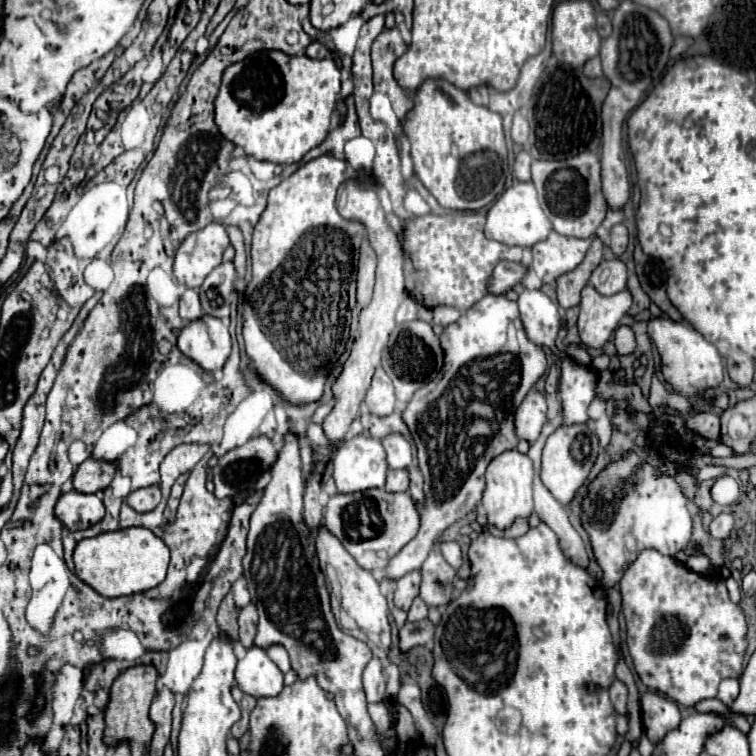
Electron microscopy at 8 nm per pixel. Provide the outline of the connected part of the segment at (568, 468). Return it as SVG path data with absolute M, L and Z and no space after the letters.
M568 425L558 427L546 441L544 453L542 453L542 467L540 467L540 479L546 485L546 489L554 495L554 499L562 507L570 507L572 499L578 495L580 487L586 483L590 469L594 467L598 457L598 439L592 433L590 425Z

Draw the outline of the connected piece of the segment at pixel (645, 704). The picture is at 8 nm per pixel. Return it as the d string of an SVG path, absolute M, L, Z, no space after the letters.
M646 691L640 697L640 709L644 733L653 743L658 743L680 723L680 711L676 703L654 691Z

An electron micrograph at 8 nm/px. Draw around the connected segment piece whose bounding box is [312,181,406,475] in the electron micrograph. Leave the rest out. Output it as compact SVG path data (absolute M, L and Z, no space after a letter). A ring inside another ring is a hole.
M348 181L340 187L338 191L338 197L336 197L336 207L340 211L340 215L344 219L356 219L360 223L366 225L366 231L368 231L368 239L370 239L370 245L372 249L376 251L378 255L378 269L376 269L376 285L374 285L374 297L370 301L368 307L364 307L360 311L360 317L358 317L358 323L360 323L360 329L358 329L358 337L354 339L354 345L350 349L350 355L346 359L346 363L342 365L342 371L340 375L336 377L334 385L332 385L332 393L334 393L334 407L330 411L330 415L324 419L322 423L322 429L328 437L328 445L326 445L326 453L322 451L314 451L312 453L312 461L318 465L318 469L322 469L322 475L326 473L332 457L334 457L334 451L336 447L344 441L350 425L354 423L356 415L358 415L358 409L360 409L360 403L364 401L364 395L368 391L368 385L370 385L370 379L376 371L376 367L380 365L380 355L382 355L382 349L386 347L388 343L388 337L392 333L392 329L396 327L396 321L394 321L394 315L400 307L400 303L406 299L404 295L404 271L402 271L402 249L400 249L400 241L398 241L398 235L388 227L386 223L386 215L380 207L380 201L376 197L376 193L372 191L372 185L368 181L364 181L364 185L358 185L358 181Z

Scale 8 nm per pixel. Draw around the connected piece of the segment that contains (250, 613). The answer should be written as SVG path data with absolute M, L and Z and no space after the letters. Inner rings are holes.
M252 603L240 609L238 625L240 625L240 643L246 649L250 649L254 645L254 635L256 635L256 625L258 625L258 611Z

